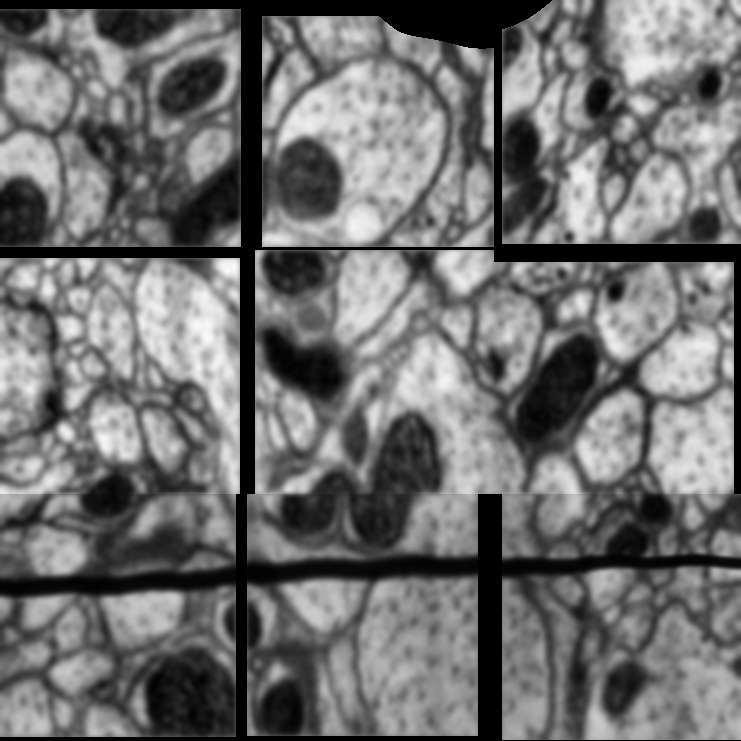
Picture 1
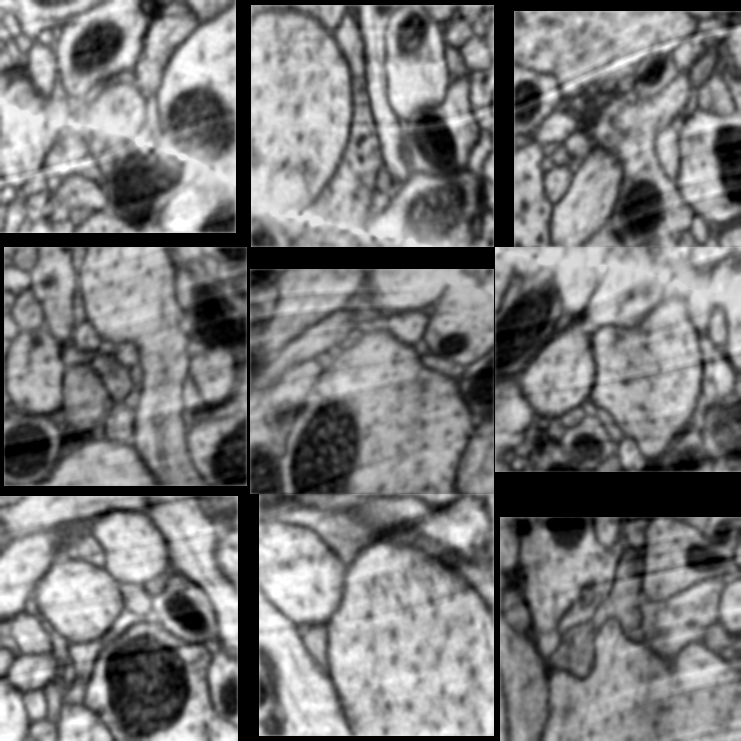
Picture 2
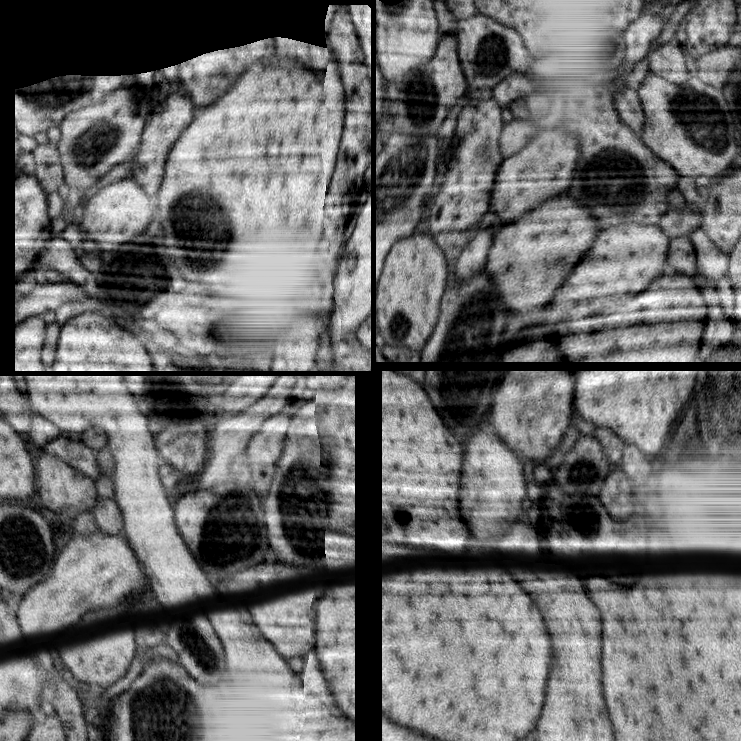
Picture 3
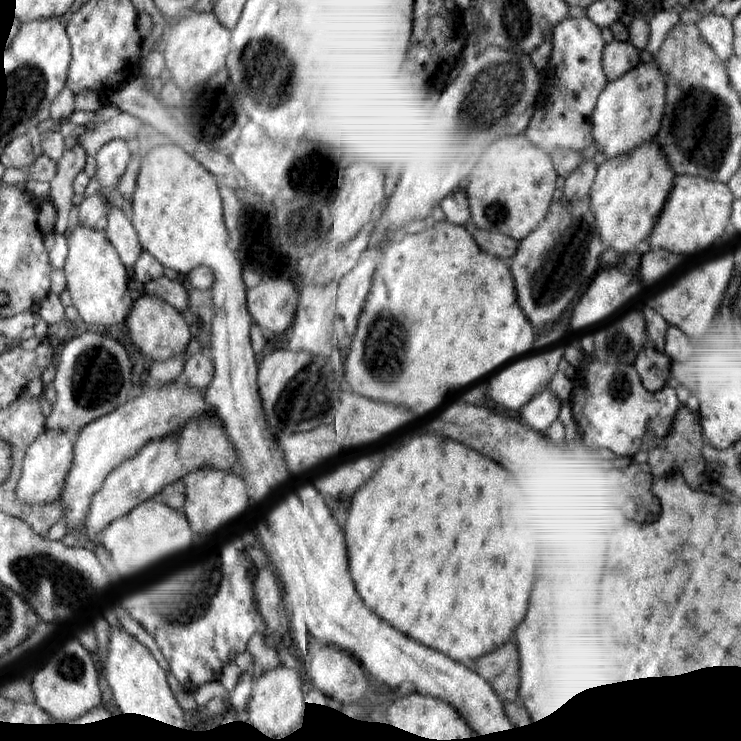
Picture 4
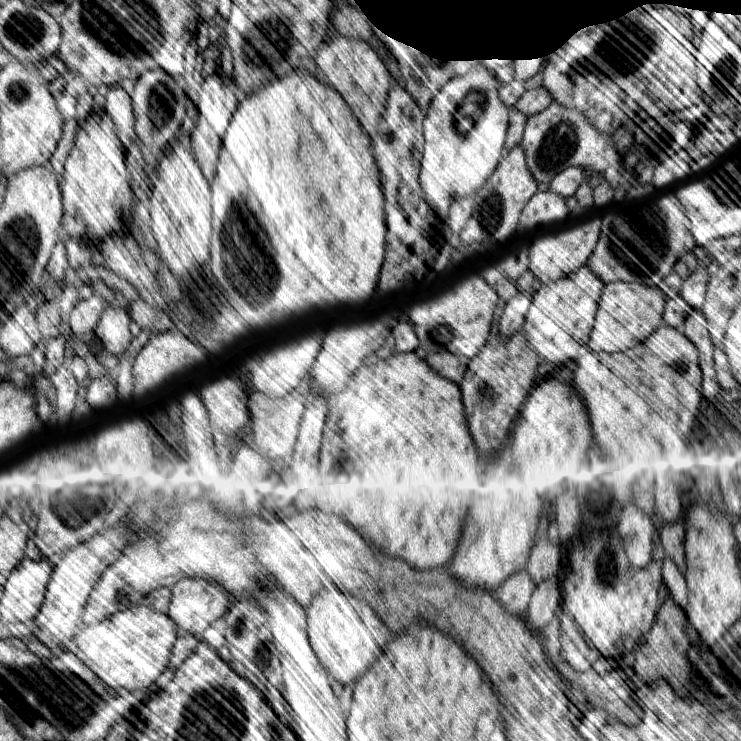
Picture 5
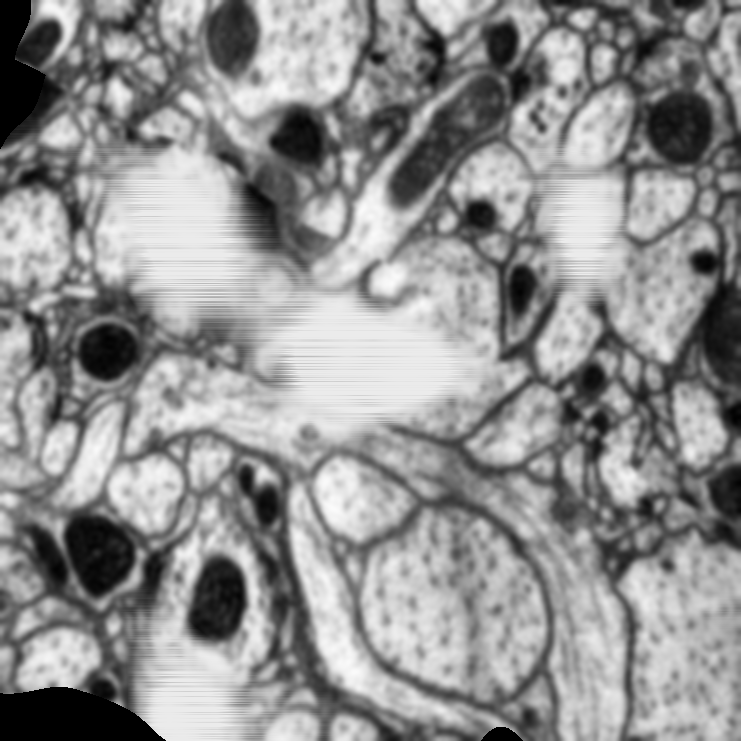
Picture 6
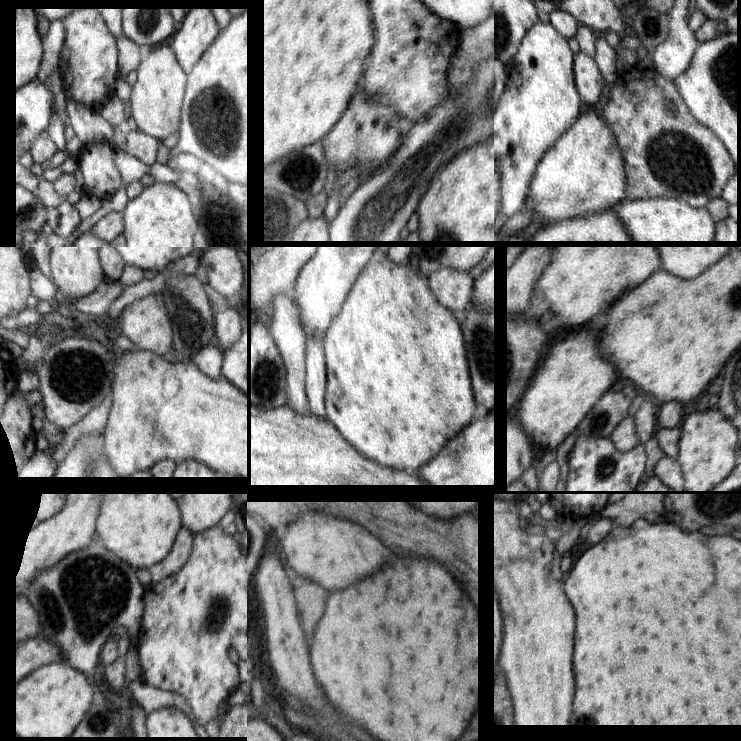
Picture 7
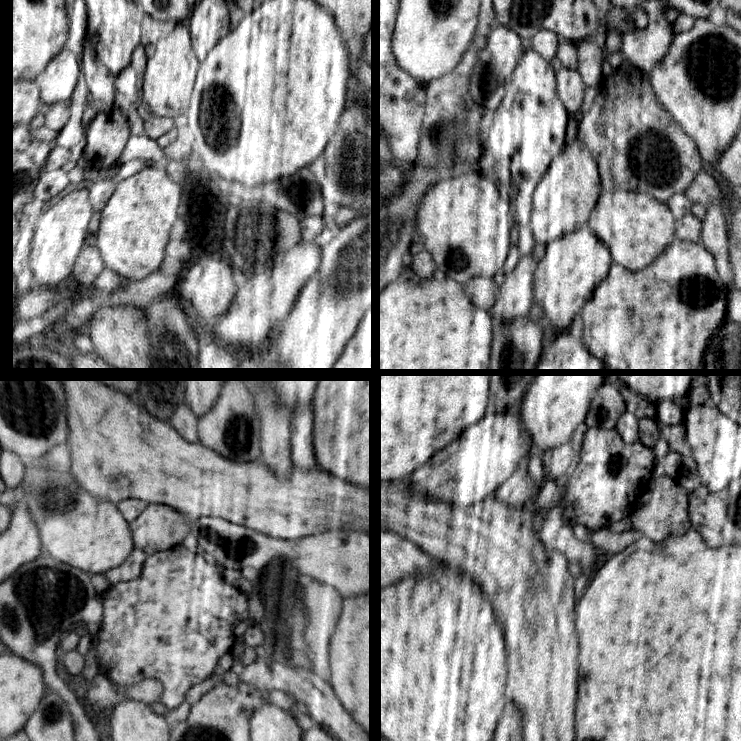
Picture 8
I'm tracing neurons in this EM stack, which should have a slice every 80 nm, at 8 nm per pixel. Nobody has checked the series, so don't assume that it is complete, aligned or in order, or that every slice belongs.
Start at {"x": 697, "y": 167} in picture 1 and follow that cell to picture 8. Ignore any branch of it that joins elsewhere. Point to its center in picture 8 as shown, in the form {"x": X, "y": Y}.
{"x": 634, "y": 143}

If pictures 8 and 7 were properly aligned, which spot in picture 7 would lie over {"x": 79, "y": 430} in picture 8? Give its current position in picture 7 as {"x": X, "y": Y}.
{"x": 119, "y": 394}

